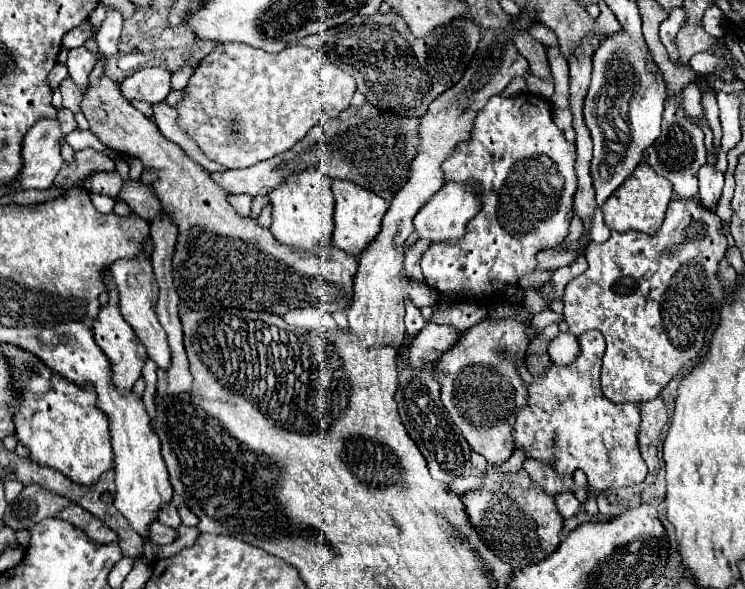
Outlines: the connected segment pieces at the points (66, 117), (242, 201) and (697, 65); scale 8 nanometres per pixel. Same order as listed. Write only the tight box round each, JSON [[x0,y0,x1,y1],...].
[[56,109,77,135],[227,194,251,216],[689,52,719,76]]

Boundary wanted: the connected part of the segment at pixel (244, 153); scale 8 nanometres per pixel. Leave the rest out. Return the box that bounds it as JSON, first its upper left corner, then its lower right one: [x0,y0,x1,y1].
[175,44,355,168]

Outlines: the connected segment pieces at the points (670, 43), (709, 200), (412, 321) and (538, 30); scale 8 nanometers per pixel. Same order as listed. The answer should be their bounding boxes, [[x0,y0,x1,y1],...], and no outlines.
[[659,8,685,64],[699,166,723,210],[404,301,424,338],[529,24,557,48]]

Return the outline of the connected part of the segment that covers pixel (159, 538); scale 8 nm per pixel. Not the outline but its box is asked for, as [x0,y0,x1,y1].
[149,522,177,544]

